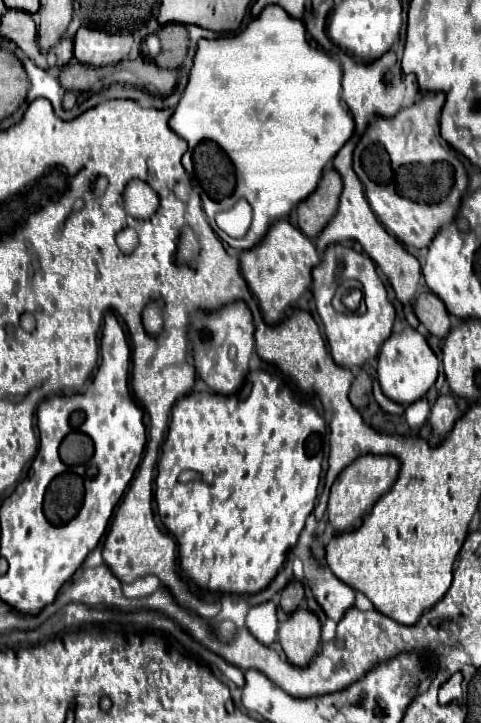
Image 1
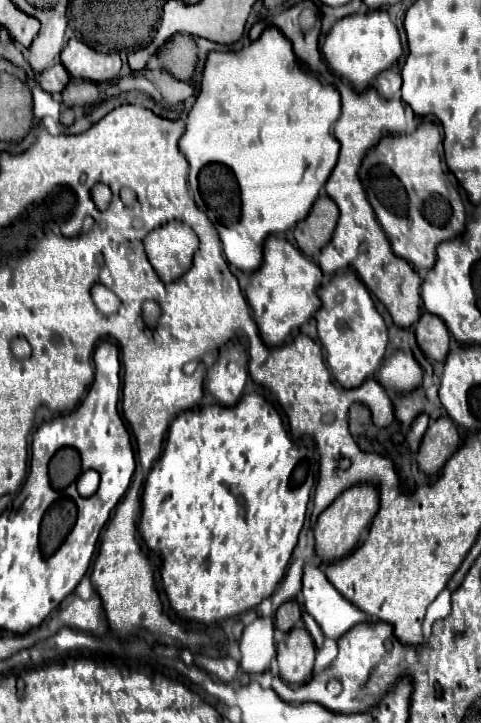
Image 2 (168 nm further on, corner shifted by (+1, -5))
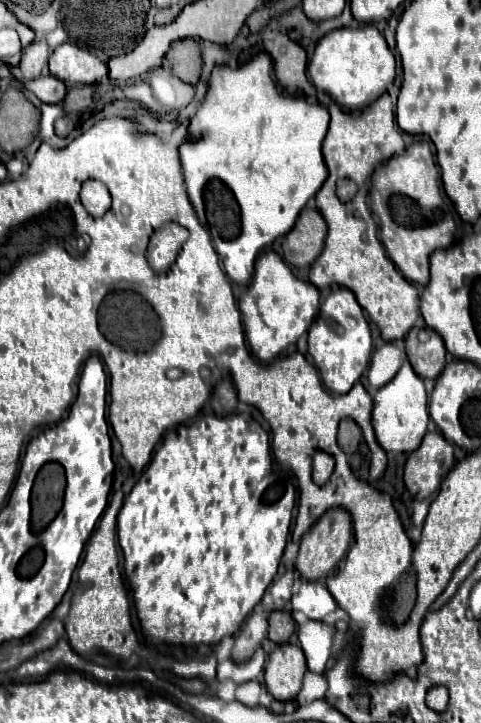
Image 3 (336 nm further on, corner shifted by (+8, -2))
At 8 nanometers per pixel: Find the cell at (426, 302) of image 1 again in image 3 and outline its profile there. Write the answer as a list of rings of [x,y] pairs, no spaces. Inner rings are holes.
[[[424,323],[414,325],[406,335],[406,353],[420,377],[436,379],[446,365],[446,347],[442,337]]]

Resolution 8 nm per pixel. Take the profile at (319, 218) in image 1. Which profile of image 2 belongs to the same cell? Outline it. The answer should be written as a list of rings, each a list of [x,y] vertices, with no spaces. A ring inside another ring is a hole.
[[[329,196],[317,198],[309,216],[295,226],[295,240],[307,258],[315,258],[321,248],[331,240],[339,220],[339,208]]]

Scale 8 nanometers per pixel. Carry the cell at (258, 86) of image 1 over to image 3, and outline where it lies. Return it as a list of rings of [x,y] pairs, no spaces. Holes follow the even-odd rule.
[[[266,51],[256,53],[240,67],[216,65],[208,79],[208,91],[196,115],[190,121],[188,137],[180,145],[186,189],[198,221],[210,233],[212,245],[234,283],[248,283],[254,273],[258,253],[278,235],[292,229],[306,201],[322,187],[328,177],[322,155],[322,139],[330,115],[320,103],[308,103],[304,97],[286,95],[274,81],[274,65]]]

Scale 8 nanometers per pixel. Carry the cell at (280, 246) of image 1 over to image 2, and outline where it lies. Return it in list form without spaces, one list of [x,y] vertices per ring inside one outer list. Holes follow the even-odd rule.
[[[271,236],[265,242],[263,264],[257,272],[251,274],[251,282],[245,290],[247,302],[253,310],[253,318],[259,326],[259,334],[265,346],[273,348],[285,344],[293,332],[297,332],[307,320],[315,316],[315,312],[321,308],[321,300],[317,294],[321,284],[323,274],[319,266],[305,258],[293,244],[277,236]]]

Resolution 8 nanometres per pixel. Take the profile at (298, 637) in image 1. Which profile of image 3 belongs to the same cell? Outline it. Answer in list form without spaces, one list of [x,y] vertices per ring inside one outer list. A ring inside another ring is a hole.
[[[286,643],[278,645],[268,655],[264,669],[264,683],[274,699],[290,701],[296,699],[296,695],[300,693],[304,673],[306,673],[306,657],[300,645]]]

